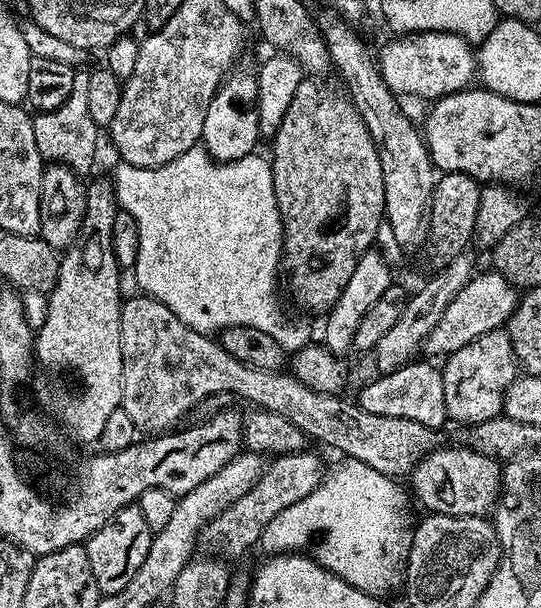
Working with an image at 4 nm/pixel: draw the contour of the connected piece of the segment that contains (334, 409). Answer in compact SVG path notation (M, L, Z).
M135 293L132 299L124 298L122 300L119 308L119 328L121 329L121 357L123 358L123 406L121 409L125 413L129 413L129 417L133 421L136 432L146 433L151 437L170 432L172 429L178 428L180 424L184 422L182 419L185 418L186 415L190 416L192 412L194 412L199 402L204 401L210 395L221 393L222 391L231 391L240 400L248 399L249 402L255 403L251 405L254 405L256 408L264 411L272 411L281 417L285 417L290 423L301 428L308 440L315 442L316 439L317 442L324 443L325 446L332 447L335 451L340 451L340 456L361 461L365 465L369 465L369 469L377 469L377 473L385 473L392 477L400 477L399 475L403 475L403 477L410 476L411 470L414 469L424 457L430 454L431 451L435 451L441 447L441 441L439 441L440 432L436 430L436 428L426 427L417 421L409 421L401 417L381 417L377 413L369 413L365 409L361 409L358 402L351 400L350 403L349 400L342 399L344 397L342 394L336 393L334 395L326 395L323 391L309 389L302 381L295 378L294 374L286 373L284 370L266 371L265 369L253 369L249 365L237 361L237 357L233 357L223 348L222 342L215 340L214 343L214 338L212 338L211 335L203 335L200 331L194 331L189 325L185 325L185 321L181 321L176 317L164 303L151 298L150 295Z

